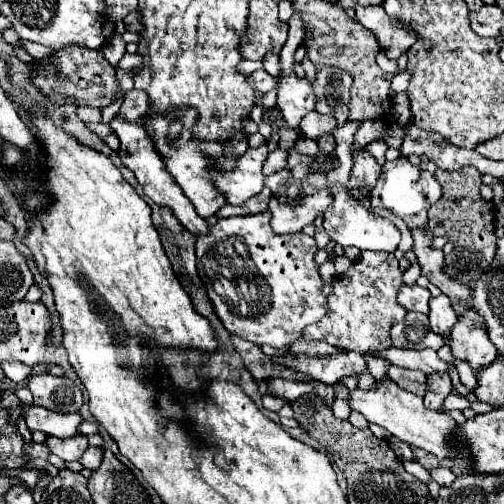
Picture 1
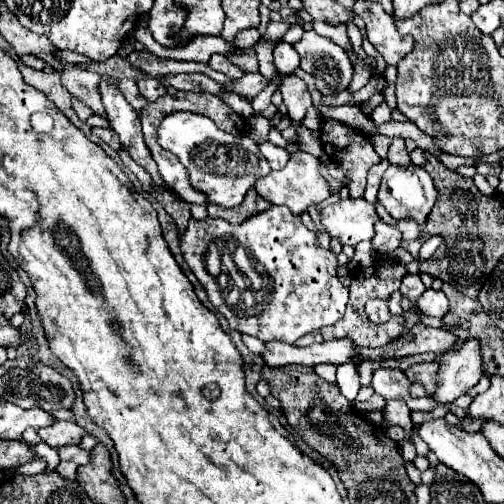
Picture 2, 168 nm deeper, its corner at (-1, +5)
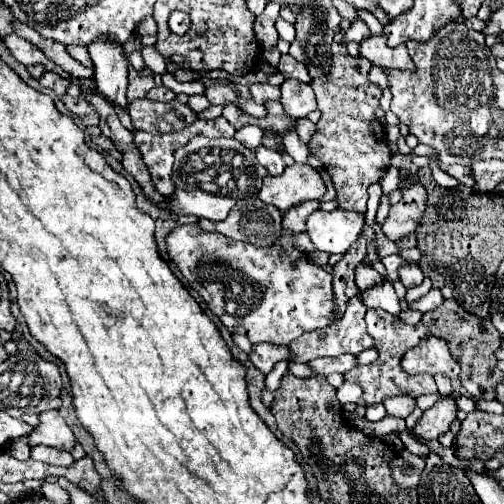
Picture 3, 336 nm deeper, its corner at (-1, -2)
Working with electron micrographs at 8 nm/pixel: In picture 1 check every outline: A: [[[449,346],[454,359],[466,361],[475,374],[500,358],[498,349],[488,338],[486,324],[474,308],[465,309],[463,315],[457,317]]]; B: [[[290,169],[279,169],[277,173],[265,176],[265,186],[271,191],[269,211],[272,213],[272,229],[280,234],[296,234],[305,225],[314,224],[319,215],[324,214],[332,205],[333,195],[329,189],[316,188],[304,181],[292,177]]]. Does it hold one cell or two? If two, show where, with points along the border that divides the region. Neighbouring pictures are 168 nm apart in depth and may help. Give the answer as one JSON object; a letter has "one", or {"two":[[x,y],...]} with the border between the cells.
{"A":"one","B":"one"}

